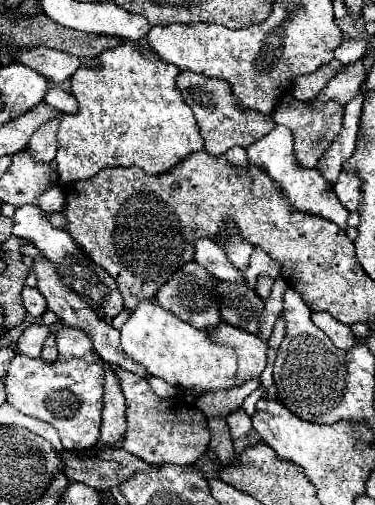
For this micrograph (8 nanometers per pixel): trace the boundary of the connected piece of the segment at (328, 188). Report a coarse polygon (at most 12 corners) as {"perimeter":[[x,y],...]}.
{"perimeter":[[287,126],[247,148],[297,210],[347,230],[349,210],[293,152]]}

